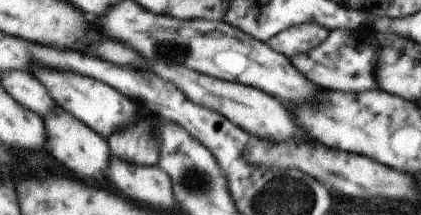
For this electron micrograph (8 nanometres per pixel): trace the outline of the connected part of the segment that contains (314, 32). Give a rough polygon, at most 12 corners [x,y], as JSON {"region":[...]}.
{"region":[[300,23],[268,39],[280,55],[292,57],[322,43],[318,23]]}

